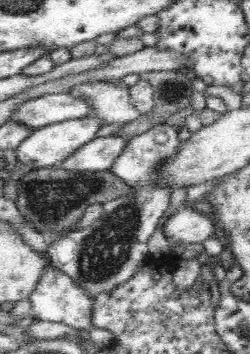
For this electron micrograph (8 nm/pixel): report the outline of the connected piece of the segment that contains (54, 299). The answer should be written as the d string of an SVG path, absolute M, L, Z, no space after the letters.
M50 264L44 270L42 278L38 280L34 292L29 296L32 304L30 315L37 317L39 320L63 322L87 336L89 330L96 327L93 326L94 299L94 296L82 290L68 274L60 272Z

